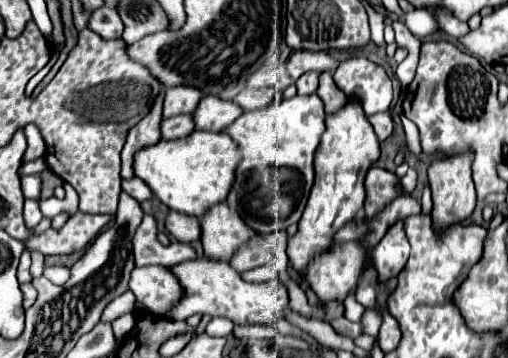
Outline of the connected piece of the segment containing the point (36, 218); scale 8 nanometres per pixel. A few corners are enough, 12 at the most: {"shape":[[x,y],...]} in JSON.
{"shape":[[24,202],[24,224],[34,228],[40,220],[38,202]]}

